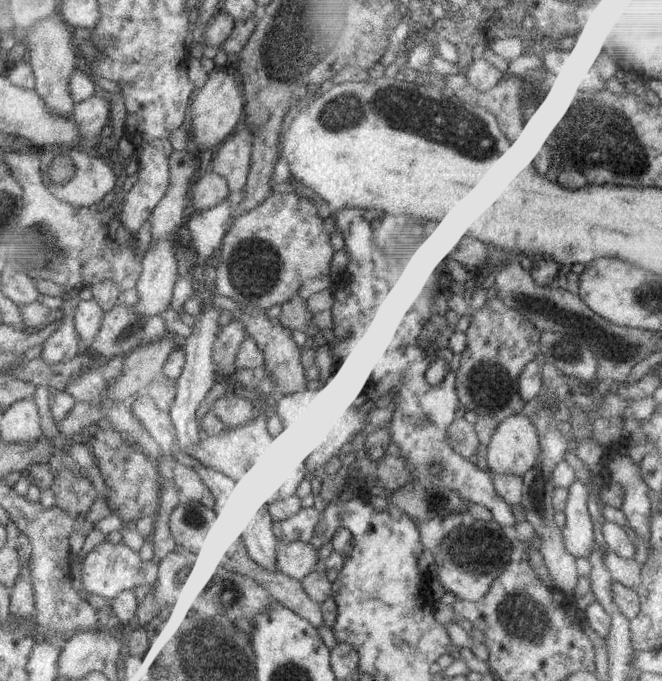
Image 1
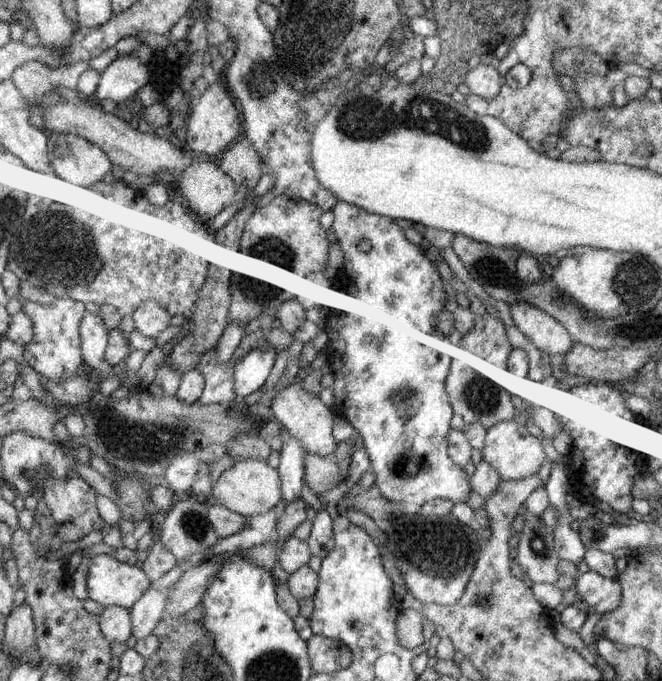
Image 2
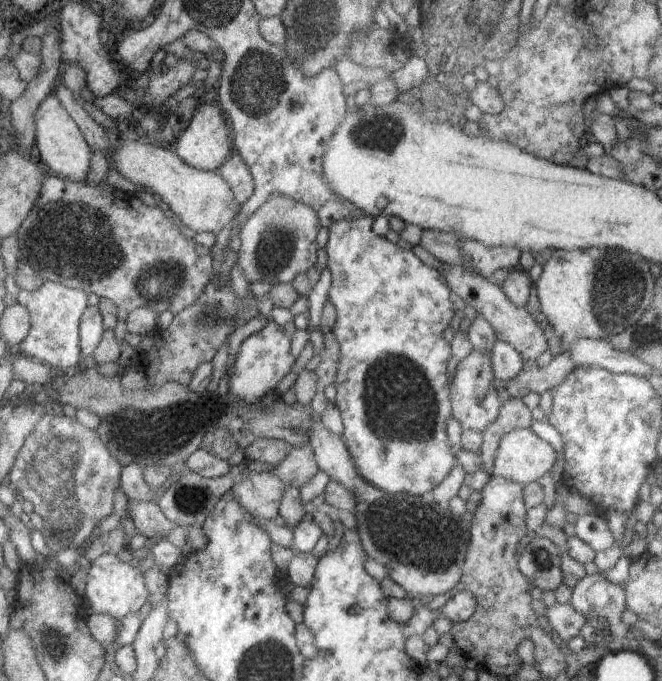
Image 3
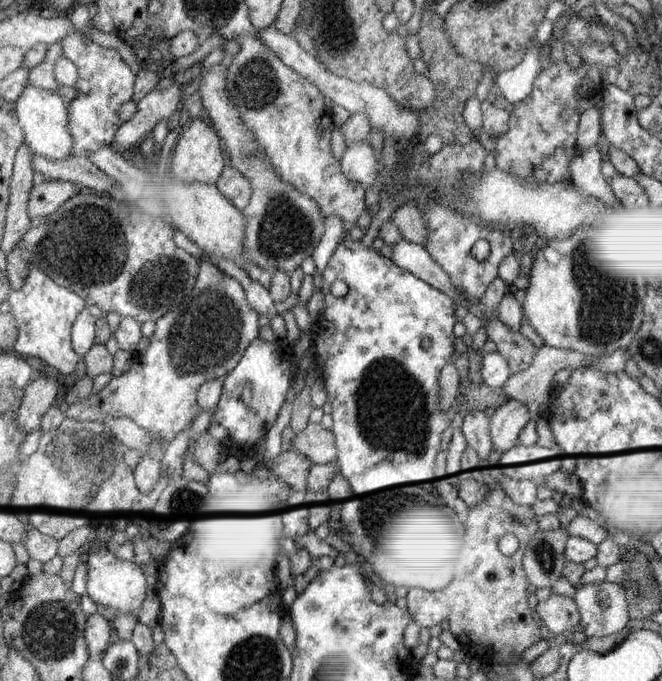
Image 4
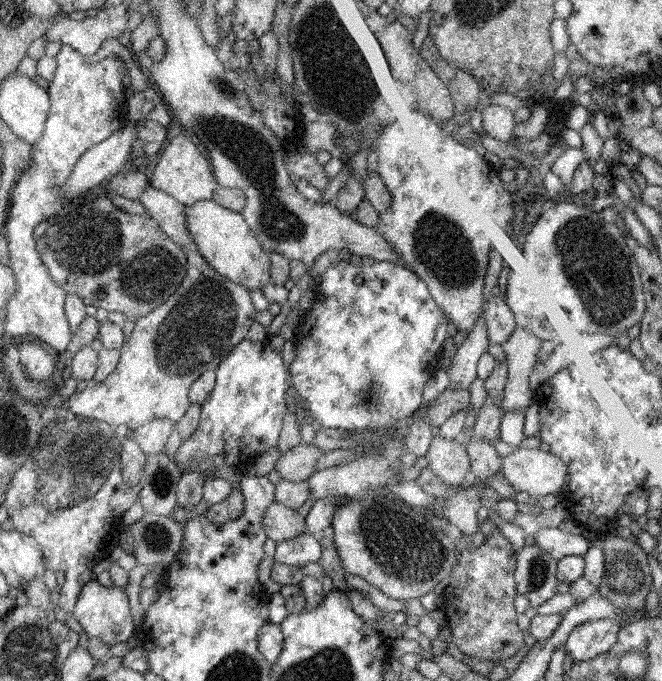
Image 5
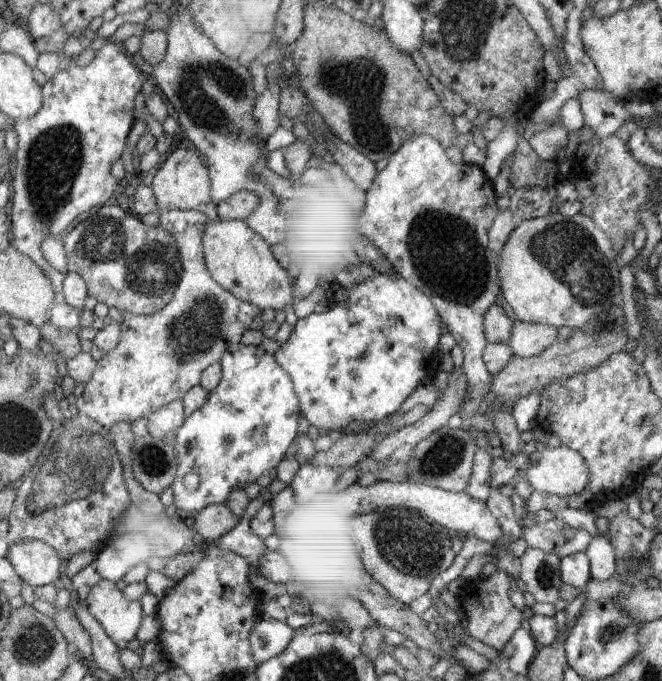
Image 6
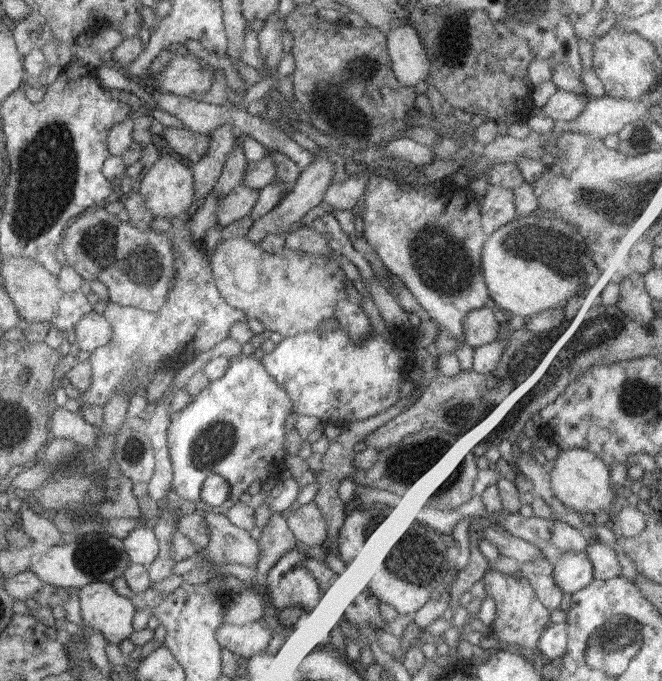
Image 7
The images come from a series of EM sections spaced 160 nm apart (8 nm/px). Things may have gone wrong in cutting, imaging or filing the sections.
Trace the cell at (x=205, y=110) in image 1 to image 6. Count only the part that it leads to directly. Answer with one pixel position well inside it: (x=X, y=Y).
(x=183, y=183)

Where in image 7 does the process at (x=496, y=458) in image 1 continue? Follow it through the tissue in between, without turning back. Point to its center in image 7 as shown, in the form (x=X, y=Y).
(x=580, y=480)

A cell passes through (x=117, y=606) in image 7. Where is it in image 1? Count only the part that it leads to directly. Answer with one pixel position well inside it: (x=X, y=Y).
(x=109, y=570)

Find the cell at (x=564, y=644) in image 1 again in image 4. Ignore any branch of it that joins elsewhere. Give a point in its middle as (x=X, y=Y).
(x=487, y=605)

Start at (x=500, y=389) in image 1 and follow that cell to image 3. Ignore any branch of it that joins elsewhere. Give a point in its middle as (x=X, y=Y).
(x=475, y=405)

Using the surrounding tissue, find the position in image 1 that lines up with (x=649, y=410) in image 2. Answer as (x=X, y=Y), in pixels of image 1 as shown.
(x=652, y=426)

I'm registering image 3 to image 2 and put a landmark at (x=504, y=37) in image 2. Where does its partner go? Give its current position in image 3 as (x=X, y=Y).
(x=502, y=42)

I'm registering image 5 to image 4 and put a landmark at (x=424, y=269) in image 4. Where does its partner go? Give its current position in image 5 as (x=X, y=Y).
(x=420, y=266)

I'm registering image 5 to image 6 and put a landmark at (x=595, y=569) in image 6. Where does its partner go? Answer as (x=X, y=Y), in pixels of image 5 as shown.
(x=586, y=575)

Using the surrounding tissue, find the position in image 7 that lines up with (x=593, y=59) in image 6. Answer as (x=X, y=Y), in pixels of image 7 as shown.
(x=586, y=53)

